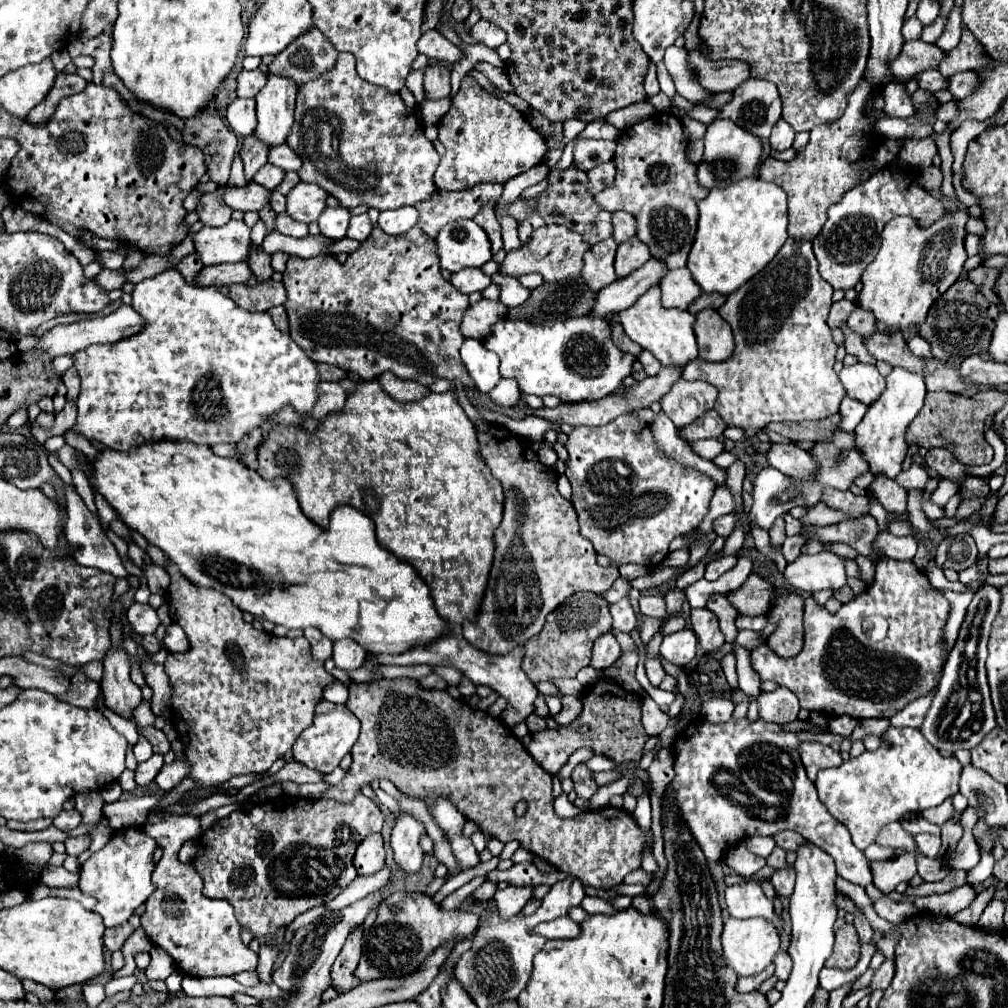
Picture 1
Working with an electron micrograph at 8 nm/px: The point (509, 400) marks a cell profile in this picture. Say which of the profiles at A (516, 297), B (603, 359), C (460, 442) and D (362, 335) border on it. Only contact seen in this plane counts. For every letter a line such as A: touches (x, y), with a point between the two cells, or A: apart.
A: apart
B: touches (515, 381)
C: apart
D: touches (491, 400)

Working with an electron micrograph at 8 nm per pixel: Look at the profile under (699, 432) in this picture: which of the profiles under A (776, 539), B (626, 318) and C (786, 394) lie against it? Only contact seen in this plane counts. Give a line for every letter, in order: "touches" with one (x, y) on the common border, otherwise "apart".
A: apart
B: apart
C: touches (720, 417)

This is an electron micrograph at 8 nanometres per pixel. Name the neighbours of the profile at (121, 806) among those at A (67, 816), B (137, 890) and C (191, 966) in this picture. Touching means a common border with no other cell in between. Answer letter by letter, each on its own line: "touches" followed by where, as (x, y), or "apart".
A: apart
B: touches (127, 827)
C: touches (149, 814)

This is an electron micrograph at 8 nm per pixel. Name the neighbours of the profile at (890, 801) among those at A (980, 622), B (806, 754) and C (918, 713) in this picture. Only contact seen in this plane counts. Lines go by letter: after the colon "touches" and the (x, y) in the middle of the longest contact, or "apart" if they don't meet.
A: touches (929, 741)
B: touches (827, 767)
C: touches (905, 726)

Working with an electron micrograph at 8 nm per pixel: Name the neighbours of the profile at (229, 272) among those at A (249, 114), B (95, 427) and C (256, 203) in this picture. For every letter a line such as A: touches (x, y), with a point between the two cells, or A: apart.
A: apart
B: touches (206, 285)
C: apart

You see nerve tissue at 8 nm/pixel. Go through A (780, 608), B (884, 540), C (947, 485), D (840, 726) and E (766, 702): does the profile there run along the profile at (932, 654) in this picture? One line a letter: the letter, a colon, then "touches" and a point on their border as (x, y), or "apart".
A: touches (802, 638)
B: touches (897, 559)
C: apart
D: touches (845, 714)
E: touches (793, 693)

